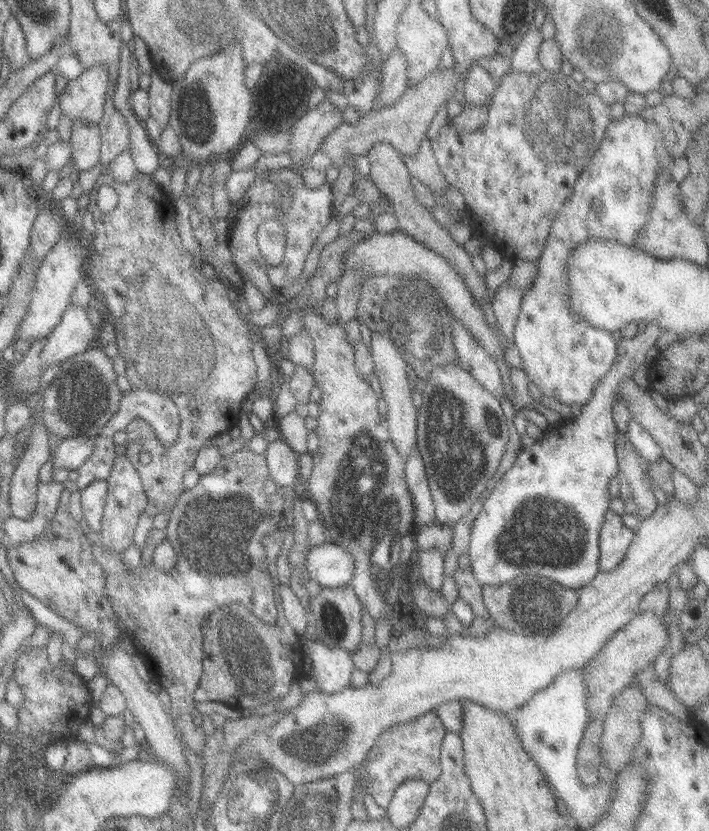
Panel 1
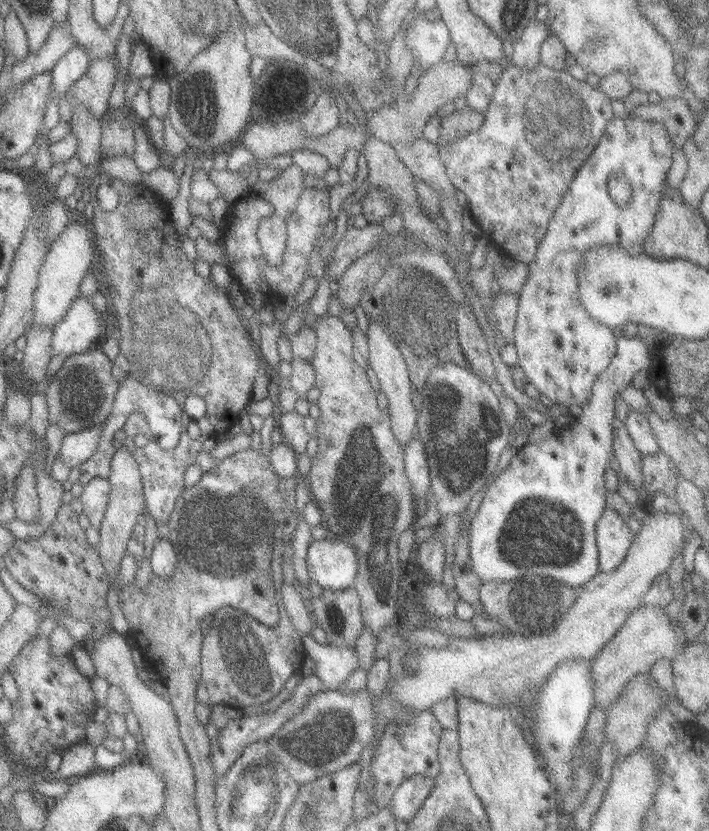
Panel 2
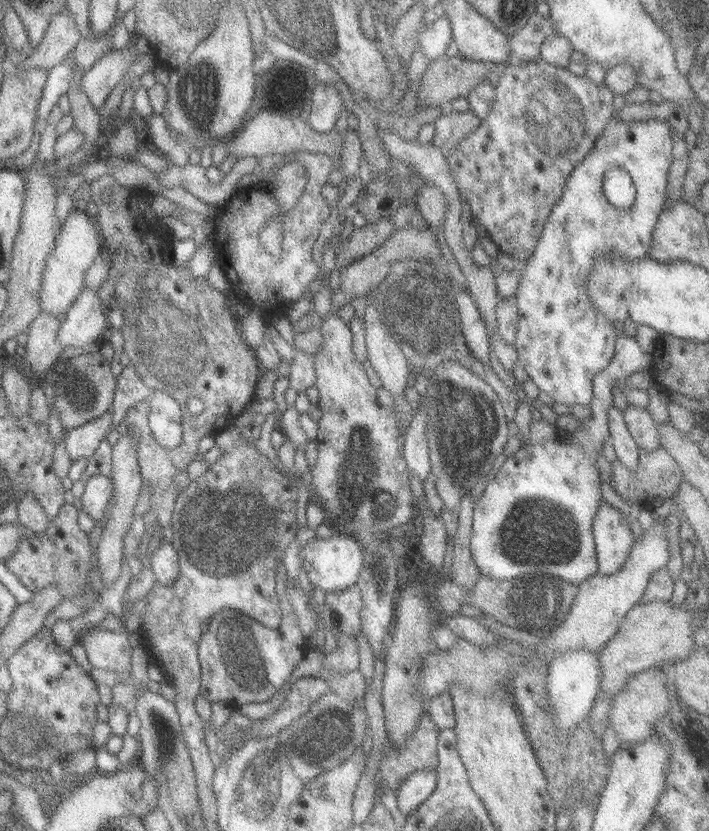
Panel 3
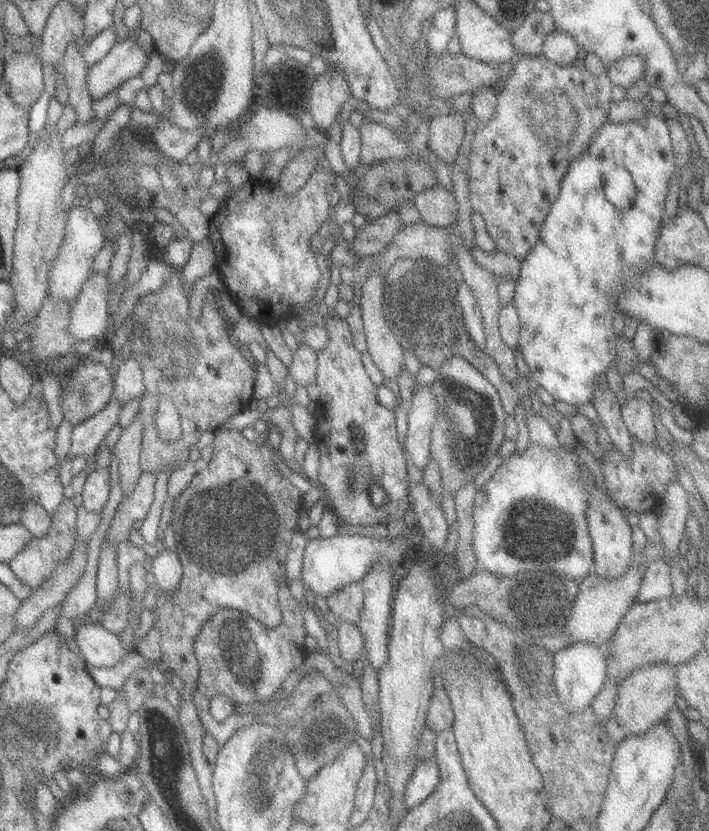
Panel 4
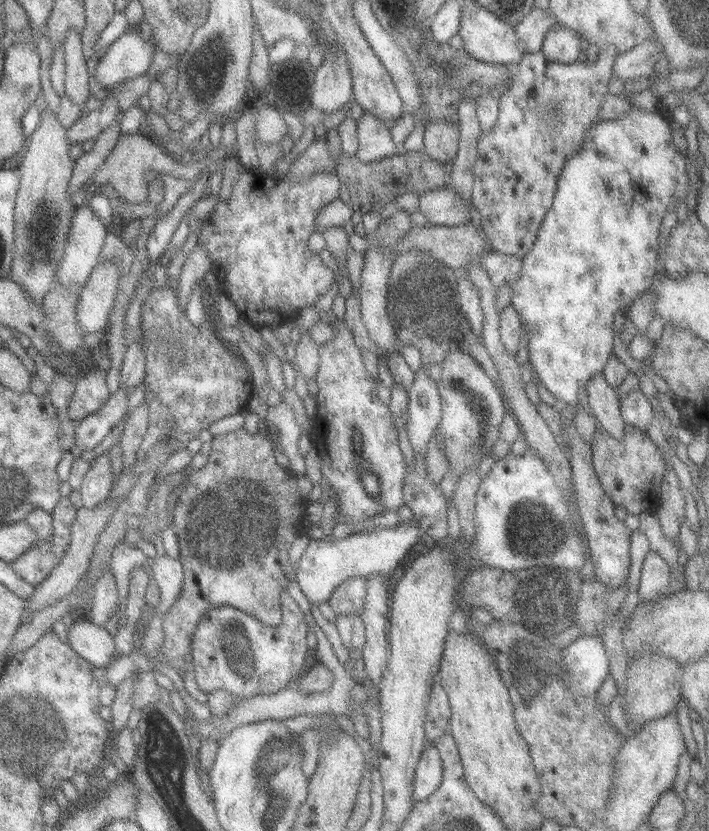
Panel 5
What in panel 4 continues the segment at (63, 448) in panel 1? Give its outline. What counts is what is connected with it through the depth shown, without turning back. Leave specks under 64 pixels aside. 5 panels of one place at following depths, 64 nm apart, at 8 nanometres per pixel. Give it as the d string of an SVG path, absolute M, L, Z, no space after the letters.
M111 394L111 399L103 409L97 410L94 416L72 427L68 453L74 457L90 457L107 432L118 424L120 409L121 407L117 405L115 397Z

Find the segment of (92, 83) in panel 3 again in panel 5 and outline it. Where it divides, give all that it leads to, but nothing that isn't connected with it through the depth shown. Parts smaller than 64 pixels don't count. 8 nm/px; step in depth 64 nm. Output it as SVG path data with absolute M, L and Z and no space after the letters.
M136 28L126 30L117 37L98 59L93 76L104 91L125 80L147 72L153 51L152 39L145 41Z

